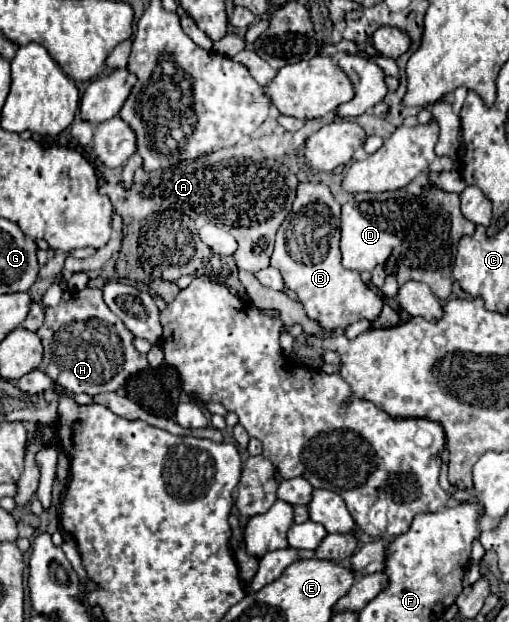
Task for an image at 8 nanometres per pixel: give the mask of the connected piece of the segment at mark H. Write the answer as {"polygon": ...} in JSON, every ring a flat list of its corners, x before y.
{"polygon":[[86,287,82,291,66,291,56,307,46,307,46,321,36,335,44,345,42,371,72,395,118,391,132,375,148,369,146,355,136,351,132,343,134,335,108,309,102,299,102,289]]}

